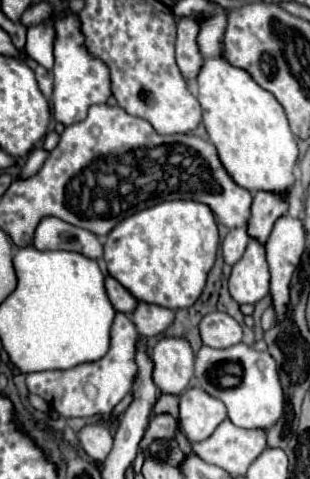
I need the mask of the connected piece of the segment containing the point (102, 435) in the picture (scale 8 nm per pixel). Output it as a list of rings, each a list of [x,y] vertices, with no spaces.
[[[99,424],[83,426],[79,430],[79,442],[81,442],[81,448],[85,450],[85,454],[89,458],[93,458],[95,462],[103,462],[113,448],[111,432]]]

